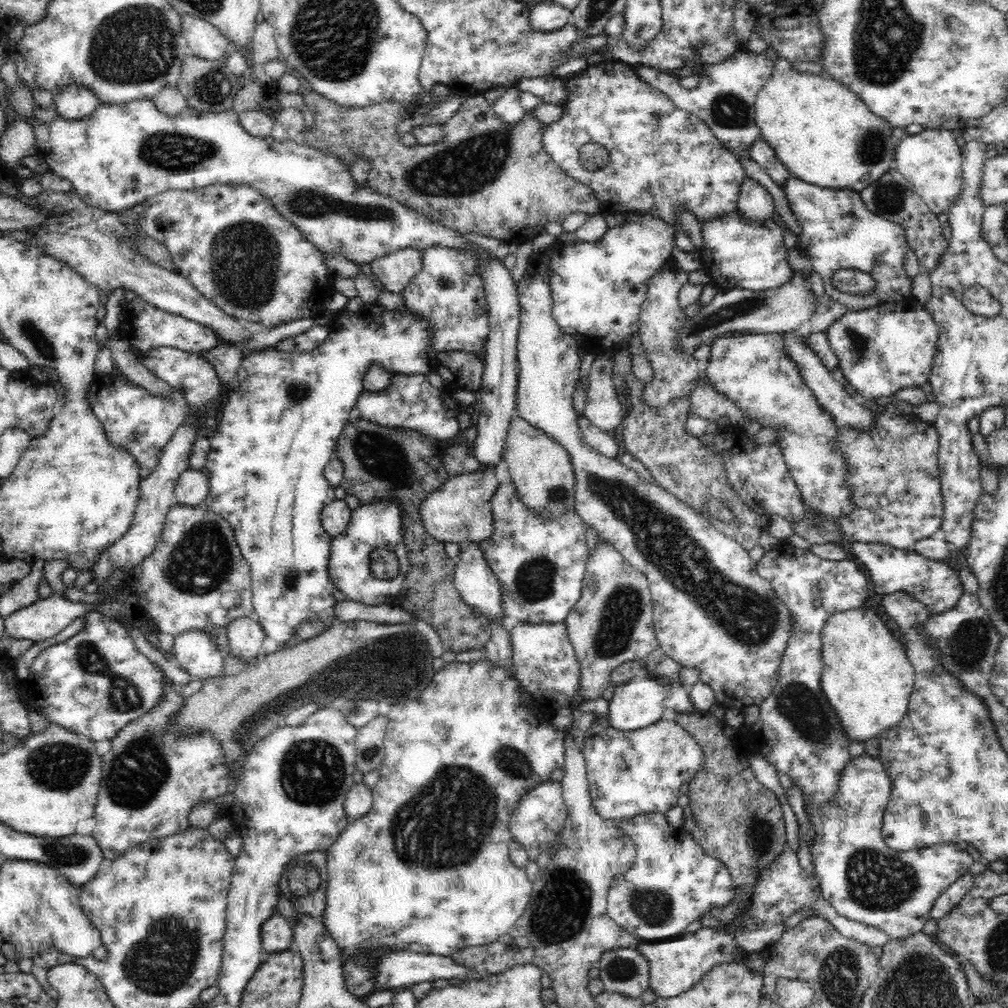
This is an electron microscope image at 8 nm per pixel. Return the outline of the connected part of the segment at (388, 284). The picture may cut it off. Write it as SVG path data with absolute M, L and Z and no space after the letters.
M403 248L370 263L372 273L381 281L383 289L402 292L423 268L422 249Z

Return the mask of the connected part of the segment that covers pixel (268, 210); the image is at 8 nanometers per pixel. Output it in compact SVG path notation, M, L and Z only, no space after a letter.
M210 183L208 186L197 187L196 190L168 190L153 195L152 198L148 198L143 203L143 206L144 210L139 213L136 221L140 227L140 232L142 234L146 233L146 235L150 235L150 237L162 243L168 249L173 266L176 267L178 273L192 282L206 298L215 302L226 314L237 317L239 320L243 318L263 324L266 327L274 328L293 320L317 316L324 310L327 310L327 302L334 297L335 277L331 275L322 251L315 244L312 244L293 222L281 216L274 209L272 203L268 202L268 198L264 198L264 195L260 195L258 191L252 189L252 186Z

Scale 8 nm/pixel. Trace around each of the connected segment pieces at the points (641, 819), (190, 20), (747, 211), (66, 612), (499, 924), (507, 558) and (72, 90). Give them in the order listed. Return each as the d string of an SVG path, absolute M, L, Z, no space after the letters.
M640 813L614 823L620 832L633 840L637 850L632 866L624 873L616 873L613 876L607 894L607 915L618 926L625 928L643 942L669 940L684 934L684 928L694 920L699 920L702 915L711 914L713 909L719 910L735 902L736 891L728 867L714 855L704 854L700 842L686 834L684 829L676 828L674 832L664 814Z
M181 14L181 31L187 40L191 56L204 60L225 58L228 39L205 20Z
M745 177L741 184L738 213L750 221L763 221L772 217L776 209L776 202L762 183L754 181L752 177Z
M53 592L48 598L39 598L31 606L10 614L5 619L5 635L16 640L31 640L35 643L45 641L56 636L62 629L70 625L76 618L94 610L92 604L84 602L70 602L58 593Z
M479 660L471 663L453 661L433 674L432 682L417 696L391 701L387 713L385 730L385 756L380 766L380 780L372 789L371 809L363 815L349 821L346 828L336 838L336 842L327 848L328 887L324 923L333 941L338 945L343 960L342 971L345 990L352 996L363 1000L376 990L374 959L367 956L368 950L380 948L407 950L420 954L449 956L469 946L487 945L494 942L516 924L519 916L528 904L533 884L526 874L524 866L516 866L509 854L509 844L513 839L509 822L517 802L538 783L551 780L556 768L564 766L566 732L552 728L552 716L544 716L540 710L526 705L522 697L521 684L514 672L502 666L495 666L490 661Z
M500 483L492 495L491 508L494 517L494 534L488 540L478 542L484 551L488 567L494 571L501 584L501 604L504 616L510 623L558 623L565 622L575 602L581 595L581 582L590 554L586 543L586 527L575 507L570 507L556 518L544 518L518 497L514 483Z
M82 85L63 86L53 92L53 104L58 114L66 119L81 119L91 115L100 99Z

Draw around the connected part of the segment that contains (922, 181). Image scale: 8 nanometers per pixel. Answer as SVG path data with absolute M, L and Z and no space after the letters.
M926 129L920 134L904 135L895 149L893 168L909 182L910 189L937 215L952 206L963 186L963 154L952 131Z

